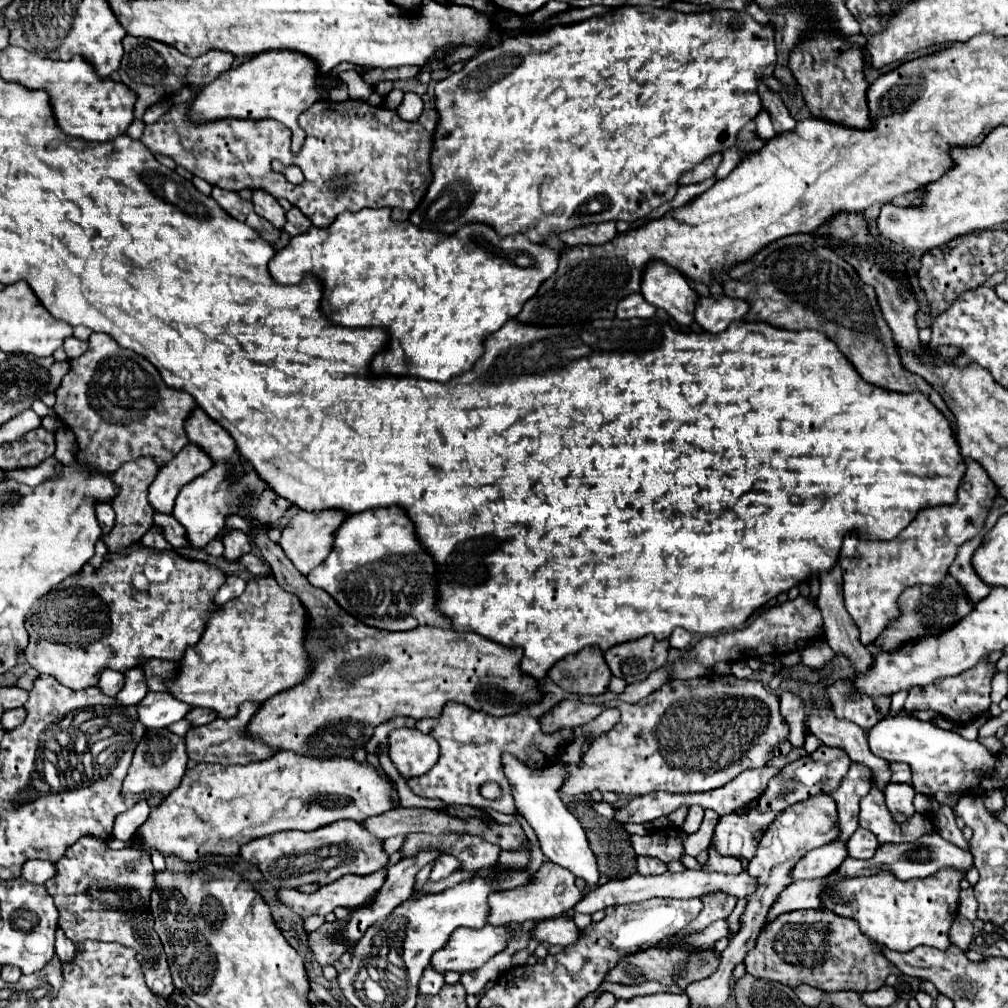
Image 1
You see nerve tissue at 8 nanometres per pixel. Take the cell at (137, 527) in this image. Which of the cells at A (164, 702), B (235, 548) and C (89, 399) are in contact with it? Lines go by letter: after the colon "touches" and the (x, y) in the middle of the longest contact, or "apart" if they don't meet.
A: apart
B: apart
C: touches (135, 459)

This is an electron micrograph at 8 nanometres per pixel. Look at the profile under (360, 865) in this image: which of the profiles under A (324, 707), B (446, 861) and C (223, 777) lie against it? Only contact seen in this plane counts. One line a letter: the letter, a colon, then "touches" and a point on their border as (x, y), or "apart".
A: apart
B: apart
C: touches (297, 830)

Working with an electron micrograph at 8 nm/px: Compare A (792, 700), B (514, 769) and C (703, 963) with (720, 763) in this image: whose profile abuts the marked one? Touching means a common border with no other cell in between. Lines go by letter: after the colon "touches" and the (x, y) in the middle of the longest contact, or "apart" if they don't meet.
A: touches (784, 718)
B: touches (568, 776)
C: apart

